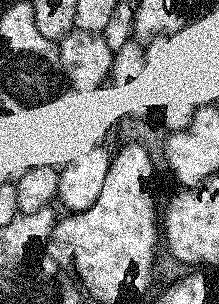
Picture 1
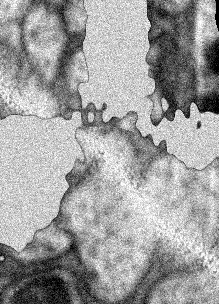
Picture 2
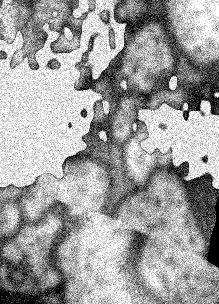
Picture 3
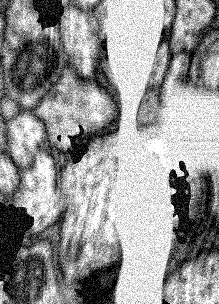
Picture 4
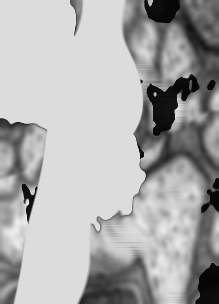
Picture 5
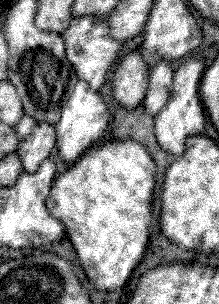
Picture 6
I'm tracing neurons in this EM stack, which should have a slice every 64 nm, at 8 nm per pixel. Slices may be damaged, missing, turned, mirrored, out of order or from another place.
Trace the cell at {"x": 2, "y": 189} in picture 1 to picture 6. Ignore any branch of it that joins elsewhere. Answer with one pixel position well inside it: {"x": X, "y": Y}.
{"x": 7, "y": 169}

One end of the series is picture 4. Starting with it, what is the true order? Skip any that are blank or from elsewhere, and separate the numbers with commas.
4, 3, 2, 6, 5, 1

